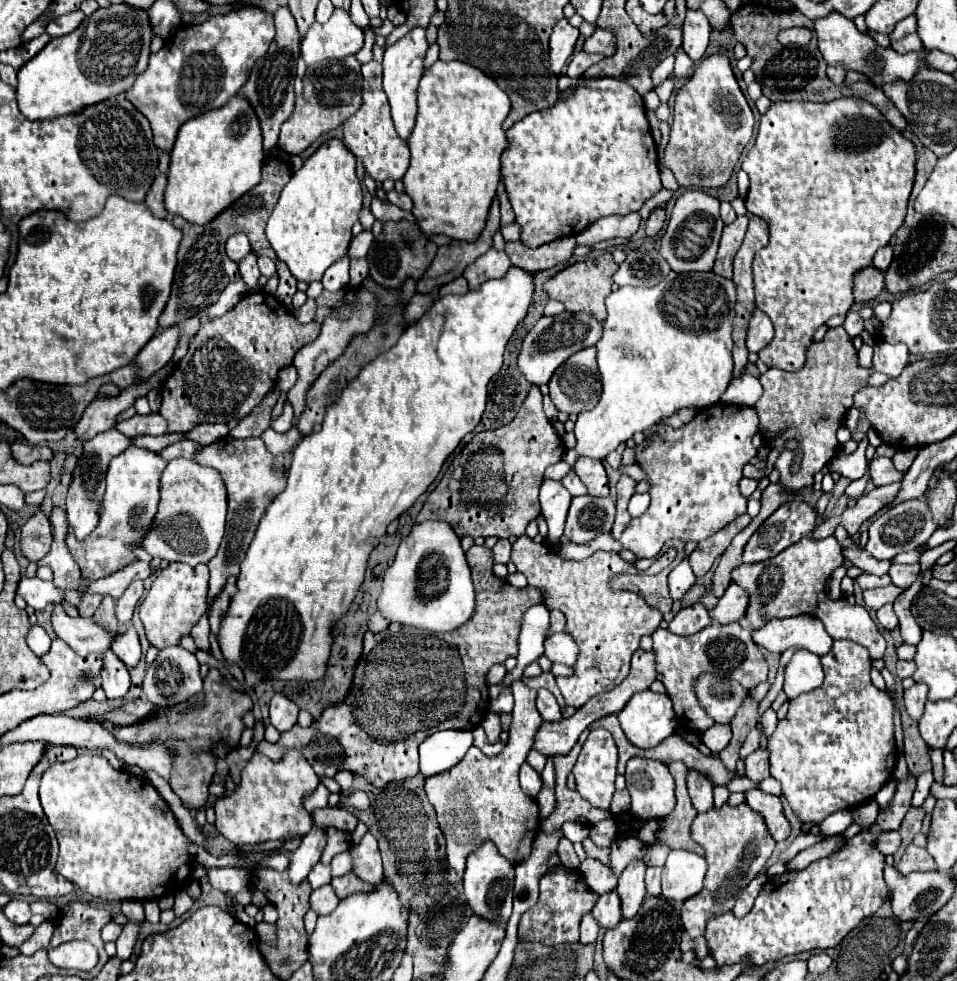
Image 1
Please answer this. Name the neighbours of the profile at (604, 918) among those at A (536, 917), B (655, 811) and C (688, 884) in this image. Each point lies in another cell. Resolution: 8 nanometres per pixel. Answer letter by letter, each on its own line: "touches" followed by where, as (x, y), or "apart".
A: touches (595, 902)
B: apart
C: apart

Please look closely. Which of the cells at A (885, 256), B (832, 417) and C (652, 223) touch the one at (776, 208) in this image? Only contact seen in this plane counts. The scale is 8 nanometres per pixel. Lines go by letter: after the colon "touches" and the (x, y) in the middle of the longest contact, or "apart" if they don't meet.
A: touches (876, 251)
B: touches (799, 368)
C: apart

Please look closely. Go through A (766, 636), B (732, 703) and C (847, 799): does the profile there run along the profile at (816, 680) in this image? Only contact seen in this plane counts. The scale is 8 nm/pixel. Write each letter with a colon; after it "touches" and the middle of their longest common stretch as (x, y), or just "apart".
A: touches (810, 651)
B: apart
C: touches (816, 687)

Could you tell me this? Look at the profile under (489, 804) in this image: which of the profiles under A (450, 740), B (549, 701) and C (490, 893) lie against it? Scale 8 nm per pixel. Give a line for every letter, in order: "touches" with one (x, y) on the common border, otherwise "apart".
A: touches (450, 767)
B: touches (536, 706)
C: touches (497, 851)

